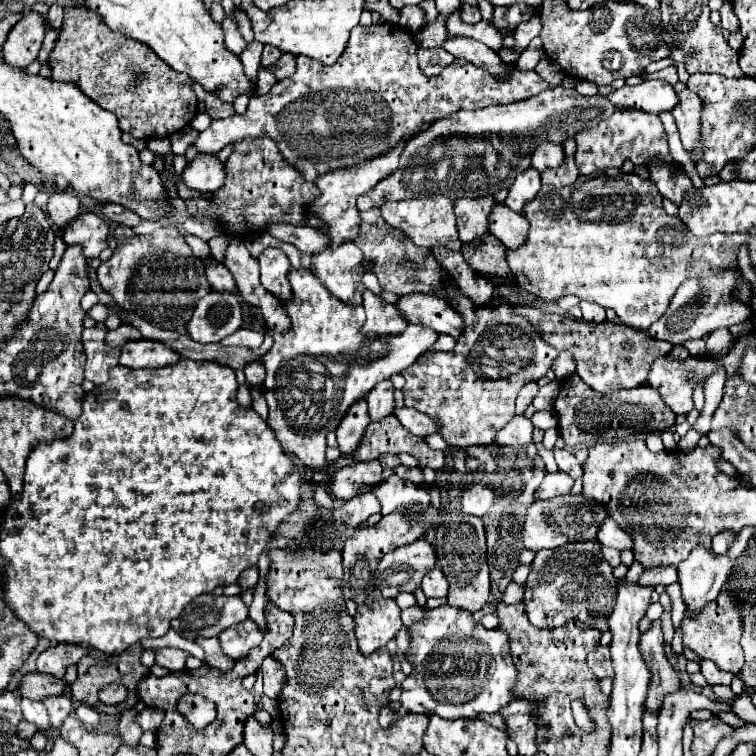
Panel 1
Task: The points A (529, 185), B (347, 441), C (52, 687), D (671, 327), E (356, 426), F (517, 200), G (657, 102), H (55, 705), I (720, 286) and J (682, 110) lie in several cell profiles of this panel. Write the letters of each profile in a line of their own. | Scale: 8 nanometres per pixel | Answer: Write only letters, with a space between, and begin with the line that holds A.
A F
B E
C
D I
G
H
J

